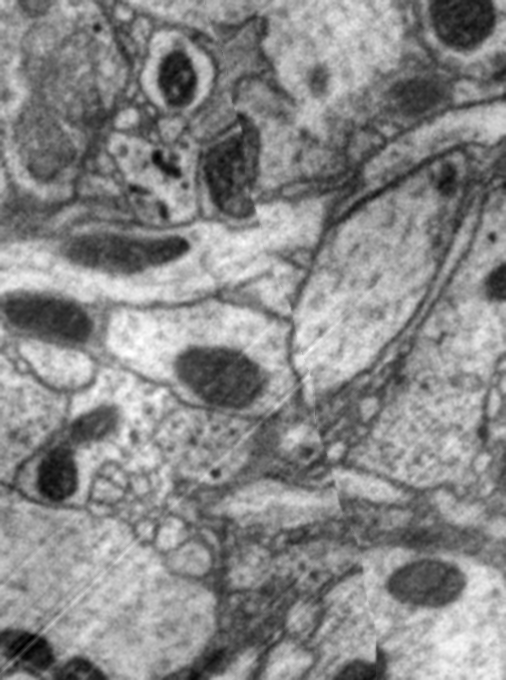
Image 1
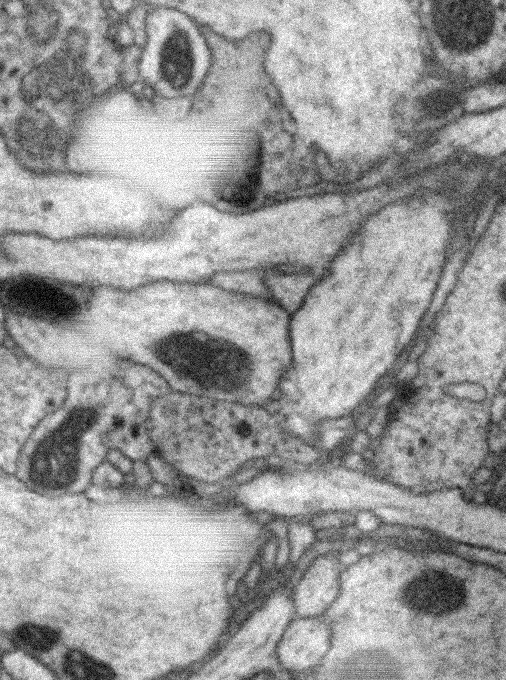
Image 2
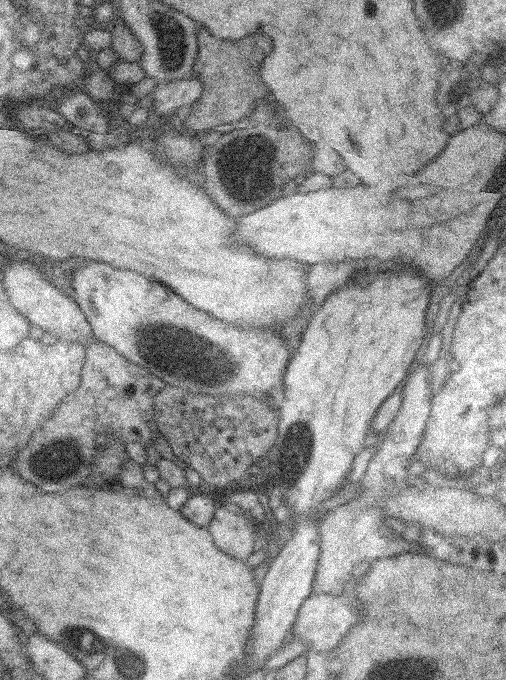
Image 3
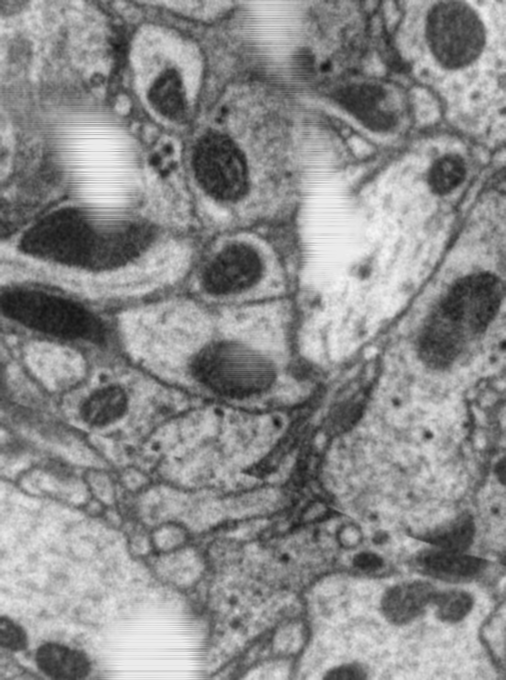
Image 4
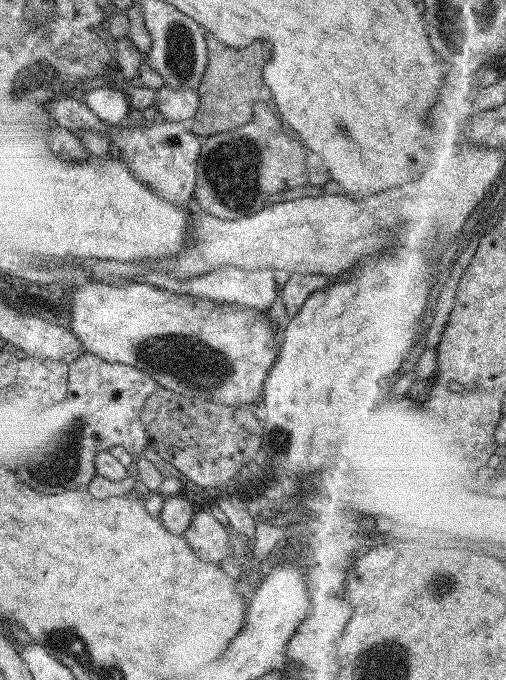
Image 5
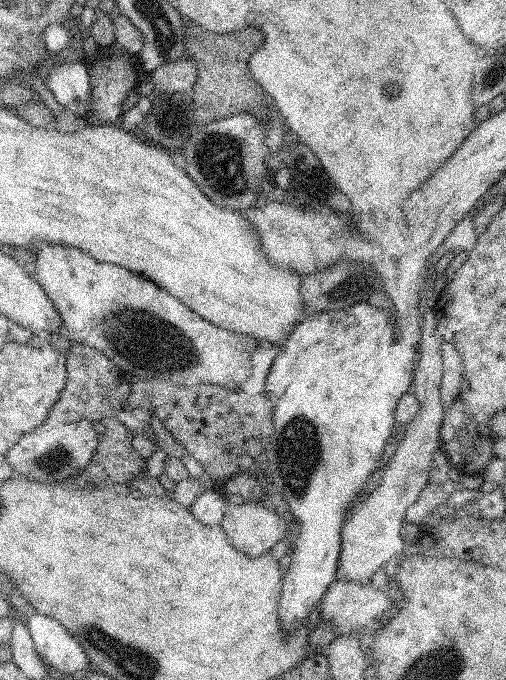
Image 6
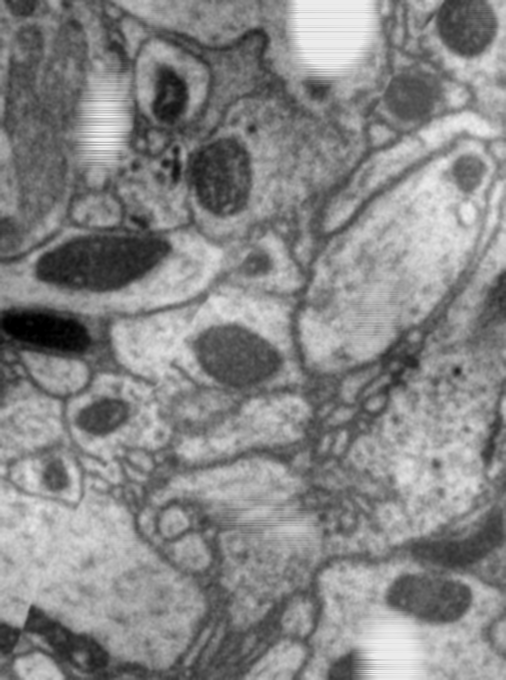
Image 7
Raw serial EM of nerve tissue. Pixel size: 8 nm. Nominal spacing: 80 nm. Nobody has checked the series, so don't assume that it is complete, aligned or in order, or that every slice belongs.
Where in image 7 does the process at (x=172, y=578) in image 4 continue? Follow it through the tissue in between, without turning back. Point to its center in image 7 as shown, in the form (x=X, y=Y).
(x=194, y=552)

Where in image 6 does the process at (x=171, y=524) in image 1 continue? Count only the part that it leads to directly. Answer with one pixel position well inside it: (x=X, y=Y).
(x=210, y=509)

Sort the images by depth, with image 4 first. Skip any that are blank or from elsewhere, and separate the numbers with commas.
4, 7, 1, 2, 5, 3, 6

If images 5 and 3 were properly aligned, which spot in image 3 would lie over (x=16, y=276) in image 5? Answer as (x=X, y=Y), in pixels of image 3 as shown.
(x=36, y=258)

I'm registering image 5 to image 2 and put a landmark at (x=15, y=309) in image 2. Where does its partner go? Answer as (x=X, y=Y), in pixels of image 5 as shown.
(x=10, y=318)

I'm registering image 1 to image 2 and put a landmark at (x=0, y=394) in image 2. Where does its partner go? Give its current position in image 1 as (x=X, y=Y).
(x=2, y=404)

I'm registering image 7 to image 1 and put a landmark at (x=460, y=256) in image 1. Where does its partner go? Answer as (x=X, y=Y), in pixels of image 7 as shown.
(x=486, y=251)

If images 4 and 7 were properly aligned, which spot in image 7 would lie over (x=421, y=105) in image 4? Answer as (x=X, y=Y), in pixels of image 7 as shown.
(x=438, y=98)

